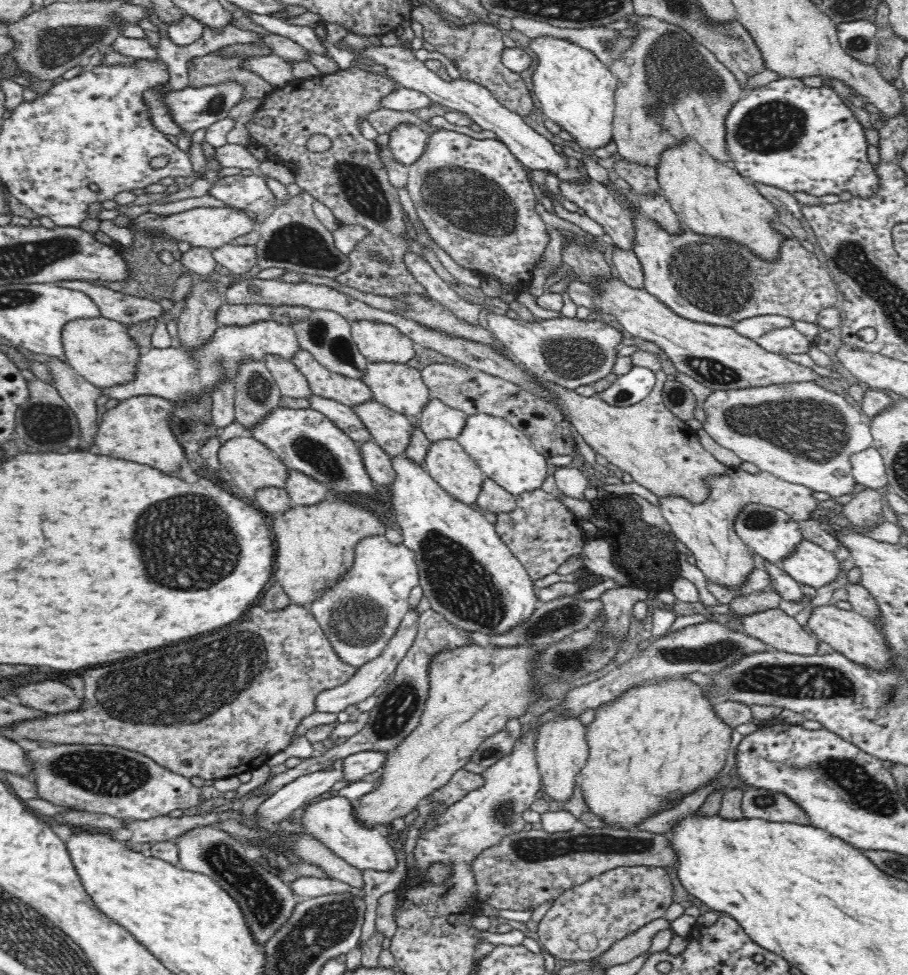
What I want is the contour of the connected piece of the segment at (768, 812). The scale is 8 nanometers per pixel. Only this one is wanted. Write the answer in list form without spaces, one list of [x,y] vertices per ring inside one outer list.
[[[751,786],[744,791],[741,807],[746,818],[810,825],[806,812],[786,794],[775,792],[775,790]]]

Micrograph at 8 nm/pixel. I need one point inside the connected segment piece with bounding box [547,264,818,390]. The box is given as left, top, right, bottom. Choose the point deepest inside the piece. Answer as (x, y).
(717, 356)

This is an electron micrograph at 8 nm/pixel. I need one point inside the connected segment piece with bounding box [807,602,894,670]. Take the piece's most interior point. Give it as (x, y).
(853, 635)

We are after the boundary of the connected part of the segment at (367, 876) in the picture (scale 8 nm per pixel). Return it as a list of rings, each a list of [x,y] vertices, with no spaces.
[[[398,850],[396,853],[397,866],[390,872],[380,870],[362,870],[365,889],[366,914],[361,932],[362,946],[368,942],[372,932],[376,930],[376,907],[378,899],[387,892],[394,891],[400,882],[407,878],[405,866],[405,851]]]

